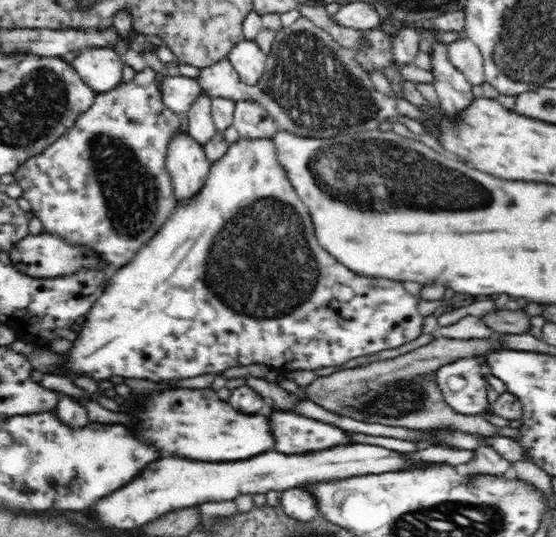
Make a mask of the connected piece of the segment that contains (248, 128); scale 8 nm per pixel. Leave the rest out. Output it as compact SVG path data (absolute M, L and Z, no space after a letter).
M256 100L235 101L232 125L244 139L270 139L279 130L266 108Z

